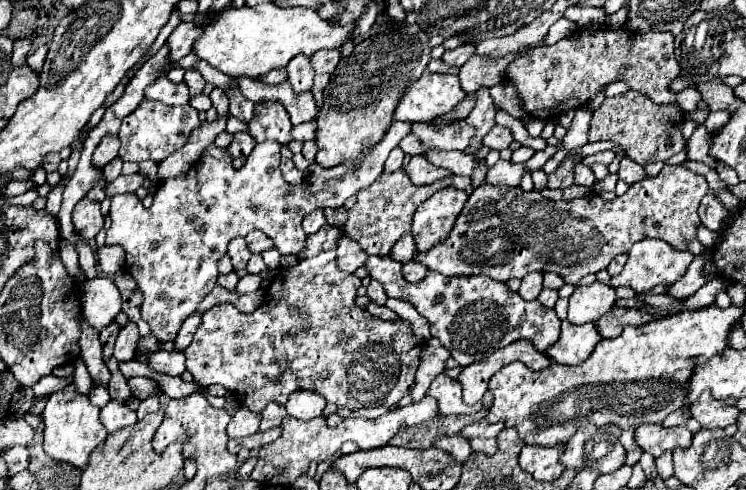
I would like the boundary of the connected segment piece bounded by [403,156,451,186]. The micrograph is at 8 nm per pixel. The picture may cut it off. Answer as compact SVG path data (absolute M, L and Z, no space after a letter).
M413 156L409 160L407 166L403 166L405 174L409 176L409 180L417 186L425 186L425 184L433 184L435 180L447 178L451 176L445 168L435 168L433 164L427 164L427 160L423 160L423 156Z

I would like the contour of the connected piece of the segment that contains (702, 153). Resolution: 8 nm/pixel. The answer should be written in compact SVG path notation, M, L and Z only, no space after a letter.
M697 126L693 136L687 142L687 156L689 156L689 160L703 162L703 164L713 168L715 160L711 160L711 156L709 156L709 142L711 142L711 134L707 132L707 128L705 126Z

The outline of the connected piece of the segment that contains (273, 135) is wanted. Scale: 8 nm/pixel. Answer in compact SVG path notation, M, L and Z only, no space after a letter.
M259 102L255 104L255 114L249 122L249 134L257 140L277 140L279 144L289 144L291 138L291 120L283 106L275 102Z

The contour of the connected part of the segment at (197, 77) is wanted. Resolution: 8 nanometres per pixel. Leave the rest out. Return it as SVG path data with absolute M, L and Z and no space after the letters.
M187 70L185 72L185 84L189 86L189 96L201 94L203 88L205 88L205 80L203 80L201 72L197 72L197 70Z

